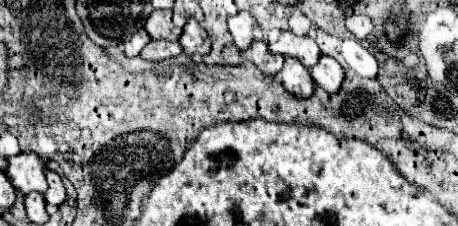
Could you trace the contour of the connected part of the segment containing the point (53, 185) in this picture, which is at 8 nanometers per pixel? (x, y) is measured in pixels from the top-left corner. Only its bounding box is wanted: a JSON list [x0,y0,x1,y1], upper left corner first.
[44,171,66,205]

